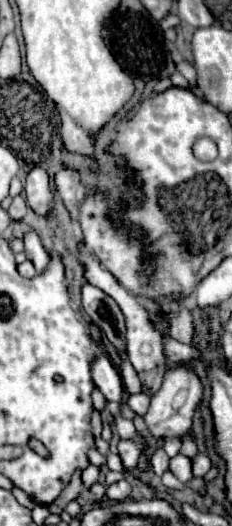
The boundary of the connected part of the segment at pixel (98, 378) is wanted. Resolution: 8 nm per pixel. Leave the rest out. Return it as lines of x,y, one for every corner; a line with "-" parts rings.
98,353
92,361
92,379
94,385
104,393
108,401
120,401
122,397
122,379
108,355

